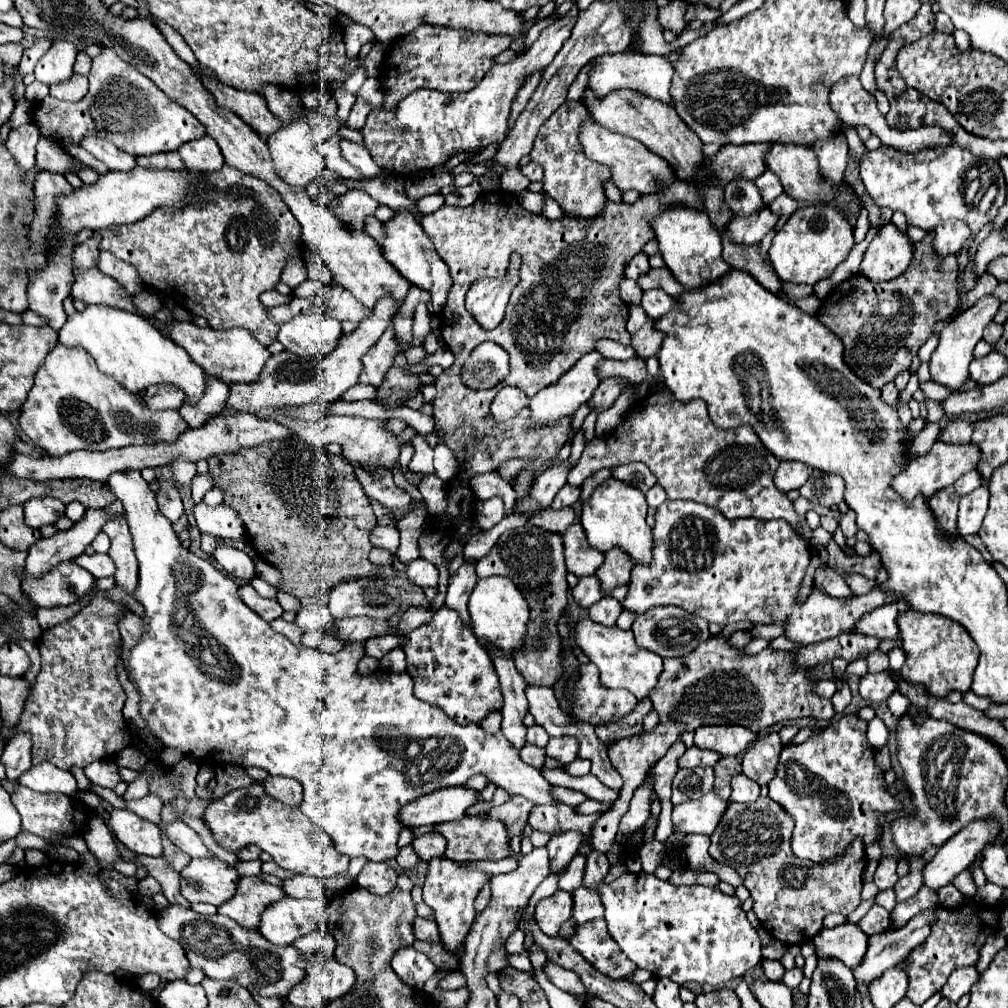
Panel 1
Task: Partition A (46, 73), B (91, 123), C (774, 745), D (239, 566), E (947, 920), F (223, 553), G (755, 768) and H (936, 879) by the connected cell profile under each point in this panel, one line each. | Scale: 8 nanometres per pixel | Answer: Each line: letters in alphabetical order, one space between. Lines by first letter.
A
B
C G
D F
E
H

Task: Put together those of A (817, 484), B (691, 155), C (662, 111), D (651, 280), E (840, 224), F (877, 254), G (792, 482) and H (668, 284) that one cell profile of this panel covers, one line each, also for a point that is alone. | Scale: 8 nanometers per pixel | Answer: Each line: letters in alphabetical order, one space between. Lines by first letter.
A
B C
D H
E
F
G

